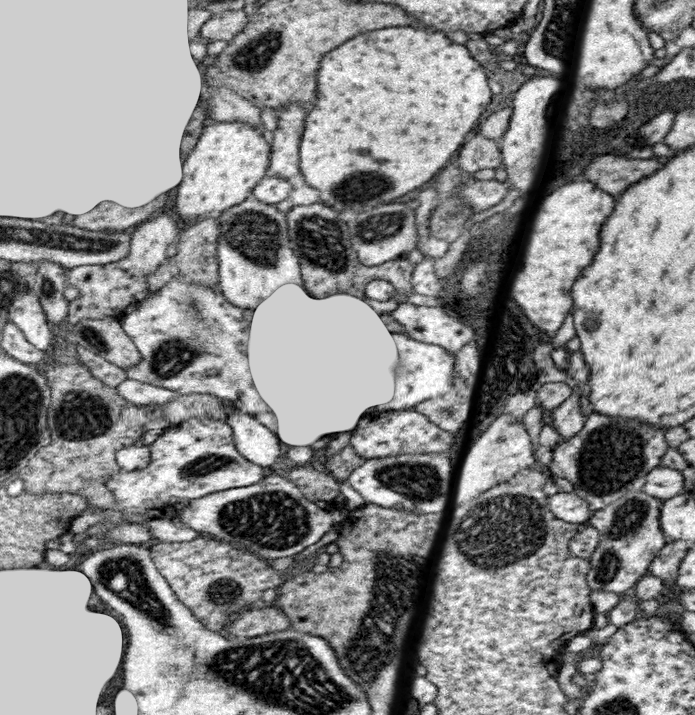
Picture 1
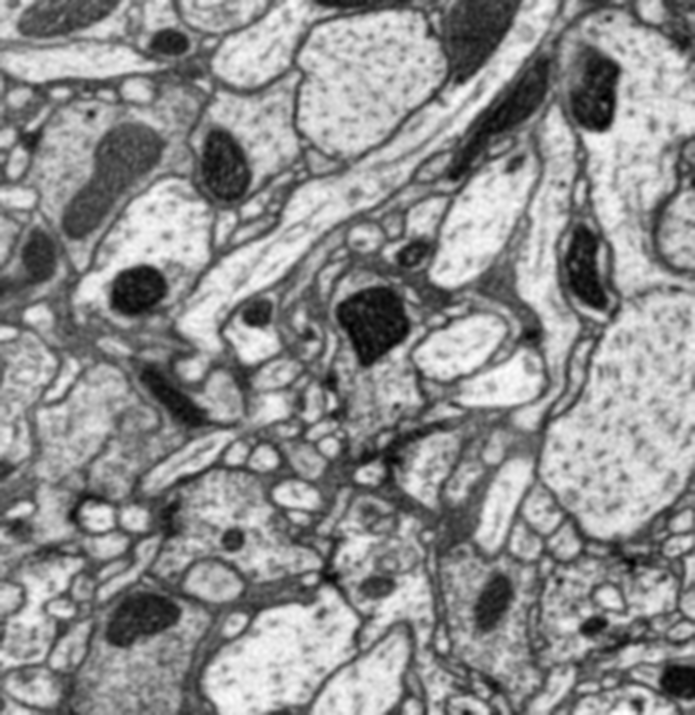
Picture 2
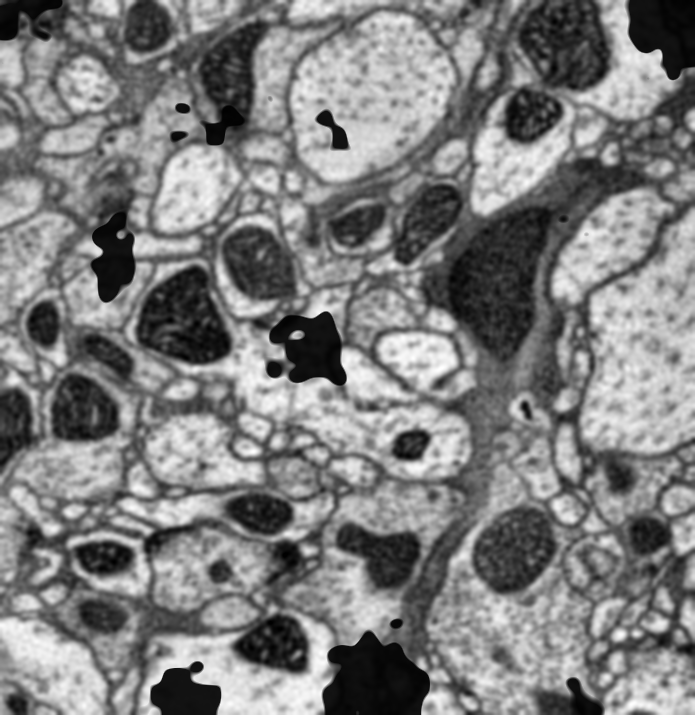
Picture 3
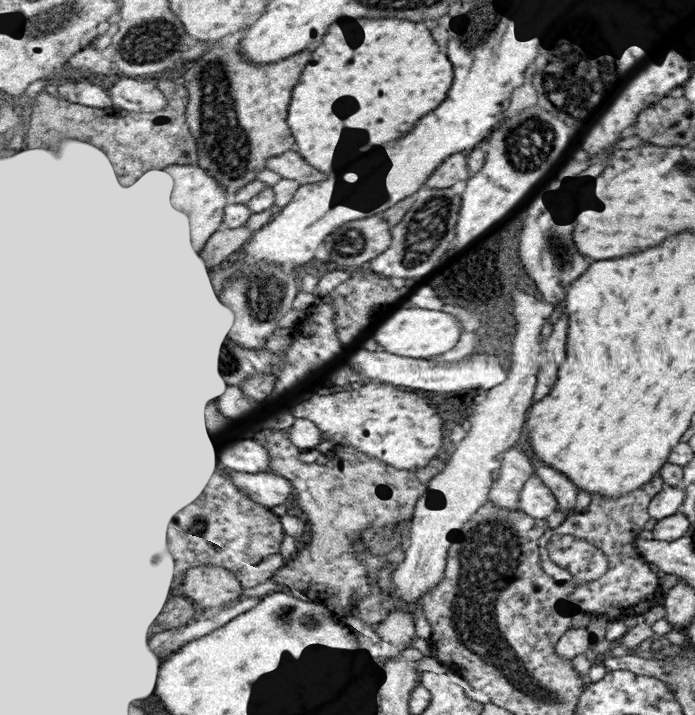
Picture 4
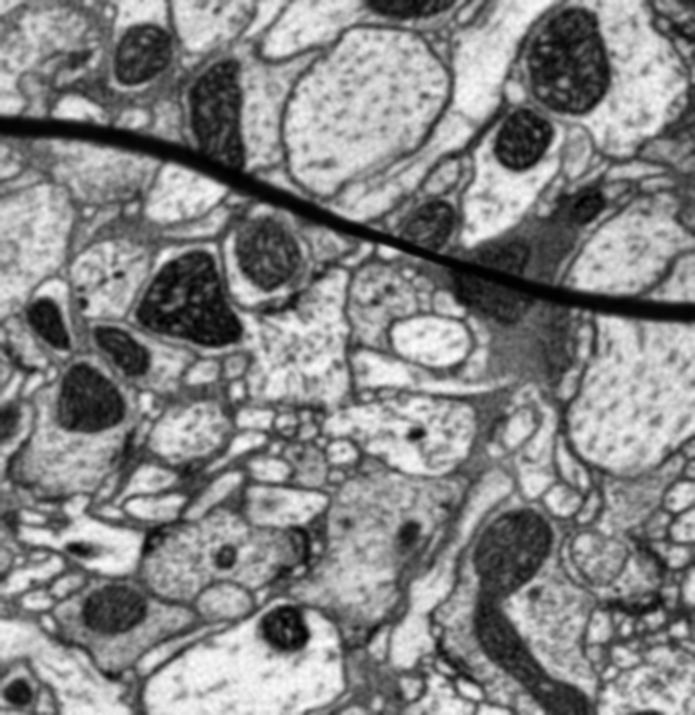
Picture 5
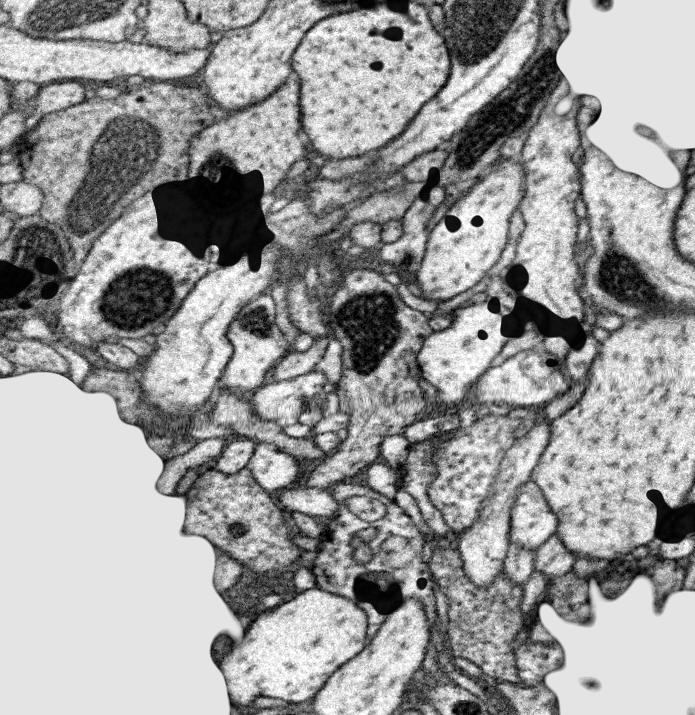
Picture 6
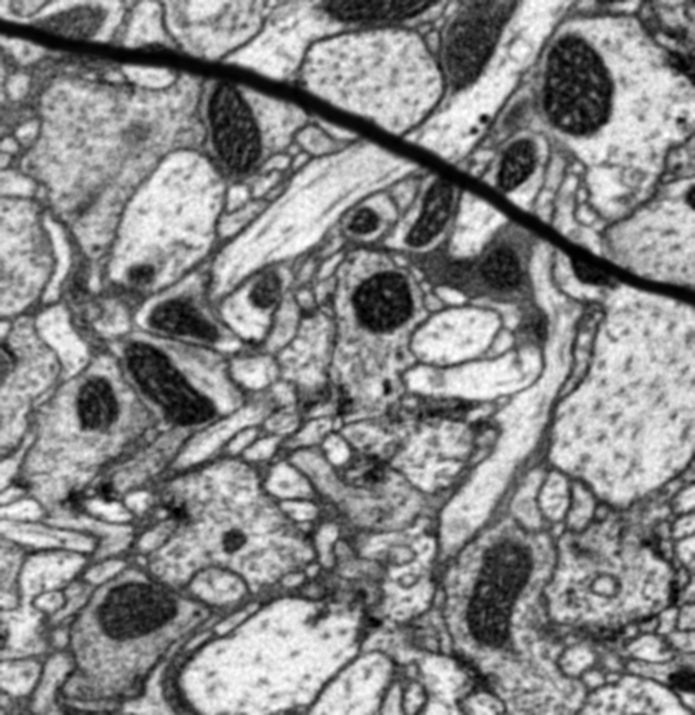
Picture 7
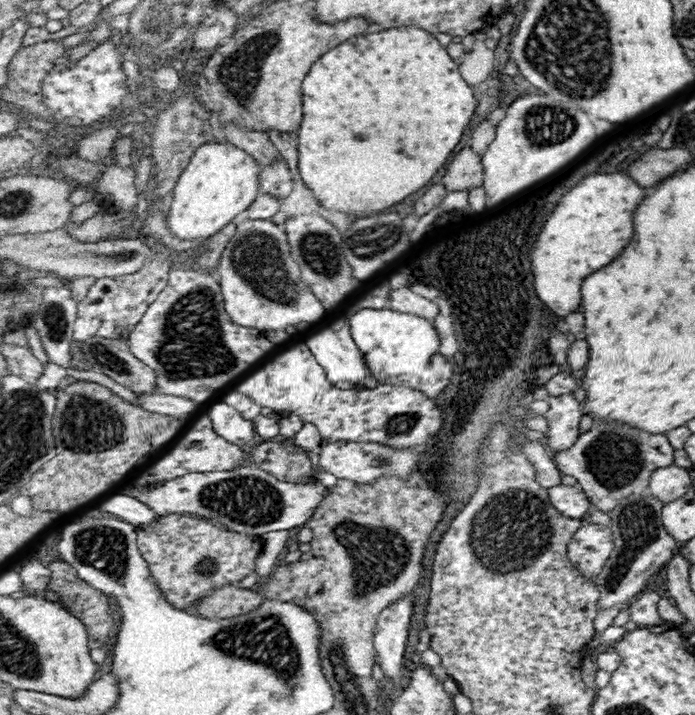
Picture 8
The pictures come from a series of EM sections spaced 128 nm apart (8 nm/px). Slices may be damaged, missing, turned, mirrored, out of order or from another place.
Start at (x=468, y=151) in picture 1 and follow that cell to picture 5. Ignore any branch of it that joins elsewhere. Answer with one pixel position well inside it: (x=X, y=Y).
(x=446, y=176)

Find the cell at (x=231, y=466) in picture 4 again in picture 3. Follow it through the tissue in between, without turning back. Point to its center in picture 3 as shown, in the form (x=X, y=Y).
(x=194, y=450)

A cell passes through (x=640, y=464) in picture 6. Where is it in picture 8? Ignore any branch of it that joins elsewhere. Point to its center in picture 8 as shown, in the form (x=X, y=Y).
(x=690, y=307)

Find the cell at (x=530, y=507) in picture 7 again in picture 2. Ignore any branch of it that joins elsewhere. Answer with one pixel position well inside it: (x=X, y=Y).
(x=526, y=546)

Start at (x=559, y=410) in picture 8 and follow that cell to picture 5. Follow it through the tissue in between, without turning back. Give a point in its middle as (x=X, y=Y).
(x=574, y=472)

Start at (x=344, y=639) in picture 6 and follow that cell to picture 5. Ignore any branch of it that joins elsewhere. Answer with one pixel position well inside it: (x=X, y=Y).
(x=223, y=693)

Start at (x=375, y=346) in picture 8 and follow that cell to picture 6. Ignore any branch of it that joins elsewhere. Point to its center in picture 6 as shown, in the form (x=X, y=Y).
(x=454, y=360)

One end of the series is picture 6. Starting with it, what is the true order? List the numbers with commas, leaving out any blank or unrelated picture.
6, 2, 7, 4, 5, 3, 8, 1

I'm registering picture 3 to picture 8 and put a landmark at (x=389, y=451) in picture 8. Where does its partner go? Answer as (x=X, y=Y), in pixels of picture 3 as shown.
(x=400, y=467)

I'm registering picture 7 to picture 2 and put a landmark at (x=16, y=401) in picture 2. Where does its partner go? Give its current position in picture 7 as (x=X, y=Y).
(x=18, y=396)

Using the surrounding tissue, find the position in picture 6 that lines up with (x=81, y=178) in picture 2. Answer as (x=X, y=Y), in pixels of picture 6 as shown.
(x=81, y=178)

